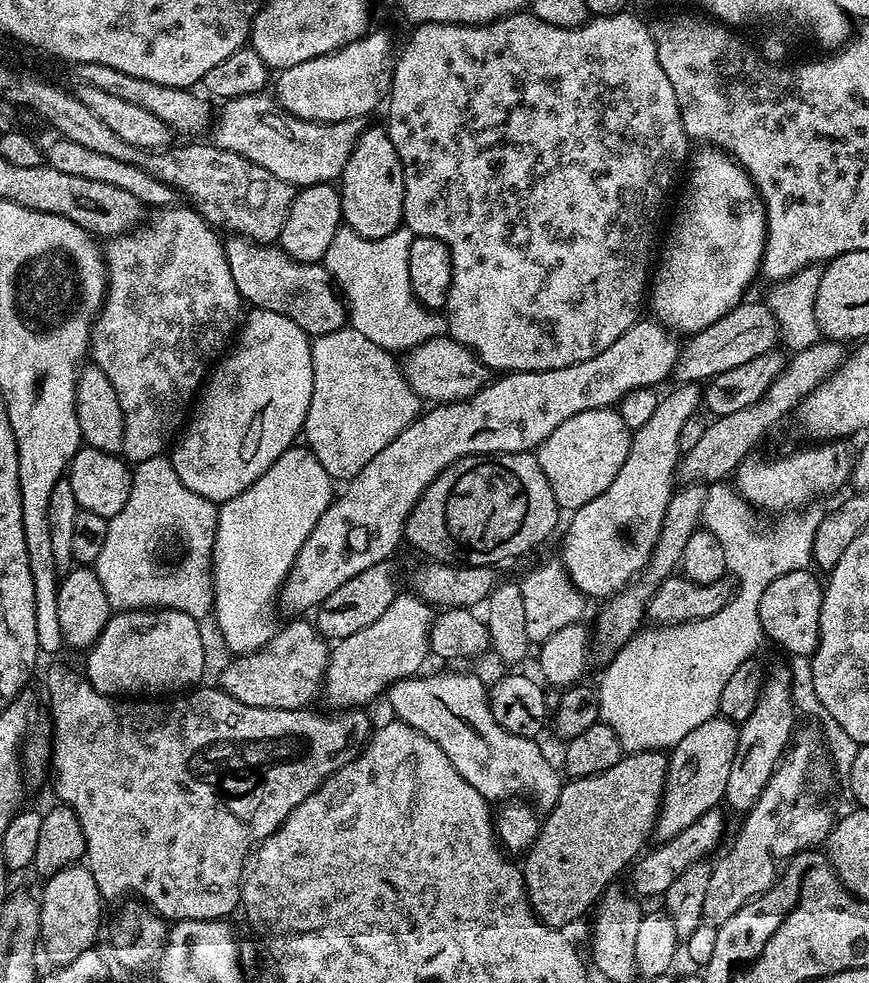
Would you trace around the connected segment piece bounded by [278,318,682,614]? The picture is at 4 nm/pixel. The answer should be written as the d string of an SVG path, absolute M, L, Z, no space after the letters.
M649 318L637 319L635 324L630 326L630 330L626 330L626 334L622 334L622 338L618 338L618 342L614 342L614 346L610 346L606 350L602 350L602 354L598 354L594 358L590 358L581 364L575 364L569 368L559 368L558 370L542 370L541 372L510 372L501 375L500 380L493 379L491 382L484 385L480 391L470 397L468 400L456 400L453 404L438 404L429 407L429 412L417 416L408 428L402 430L398 434L396 440L390 442L388 446L383 447L382 452L378 453L366 462L365 466L358 475L347 481L344 493L337 495L332 503L328 505L327 510L322 514L322 518L318 518L318 522L314 526L314 530L306 538L306 542L302 546L302 550L298 550L294 566L290 570L290 574L284 580L284 587L280 589L278 604L281 609L284 608L288 614L308 614L313 610L319 609L326 598L330 598L330 594L334 594L334 590L338 590L338 586L342 586L346 582L350 582L350 578L354 578L358 574L362 574L362 570L370 570L370 566L375 564L385 563L389 559L388 555L395 550L404 540L404 522L408 515L414 510L414 506L419 502L420 495L426 490L426 486L430 486L430 482L434 482L434 478L438 478L438 474L442 474L442 470L449 468L454 462L458 462L467 456L487 456L498 452L532 452L539 449L543 440L550 438L550 434L554 434L554 430L558 430L558 426L562 426L562 422L566 418L574 418L574 414L582 414L582 410L598 410L599 408L611 408L619 405L621 398L626 394L630 394L639 388L656 388L660 386L667 376L673 375L676 367L676 359L680 357L682 347L681 341L663 324L655 319Z

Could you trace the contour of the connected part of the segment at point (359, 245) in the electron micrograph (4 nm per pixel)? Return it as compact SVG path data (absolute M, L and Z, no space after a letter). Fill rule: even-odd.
M341 226L322 261L346 305L347 323L391 354L407 353L408 349L448 331L447 319L439 311L424 307L412 292L412 237L412 231L401 226L386 234L386 238L367 240L354 229Z

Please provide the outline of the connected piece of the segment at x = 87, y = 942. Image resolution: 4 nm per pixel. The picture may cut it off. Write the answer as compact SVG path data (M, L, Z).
M77 862L71 868L58 870L58 874L47 877L43 881L44 893L39 893L38 903L40 906L40 939L42 952L48 955L52 966L69 964L78 958L87 948L93 947L97 942L96 935L100 932L100 904L102 897L98 890L98 882L94 882L94 874L83 863Z

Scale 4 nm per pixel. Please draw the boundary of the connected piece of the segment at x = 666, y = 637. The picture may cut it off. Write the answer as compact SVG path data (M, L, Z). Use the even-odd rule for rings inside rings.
M800 514L777 519L780 521L769 532L764 532L759 523L753 526L752 572L744 572L744 592L734 592L729 599L732 608L722 606L718 614L686 624L645 627L607 661L608 669L598 685L599 719L618 734L625 753L671 750L690 730L718 715L727 680L742 662L757 655L760 643L765 643L758 618L762 590L774 578L812 564L816 524L804 524L796 515Z

